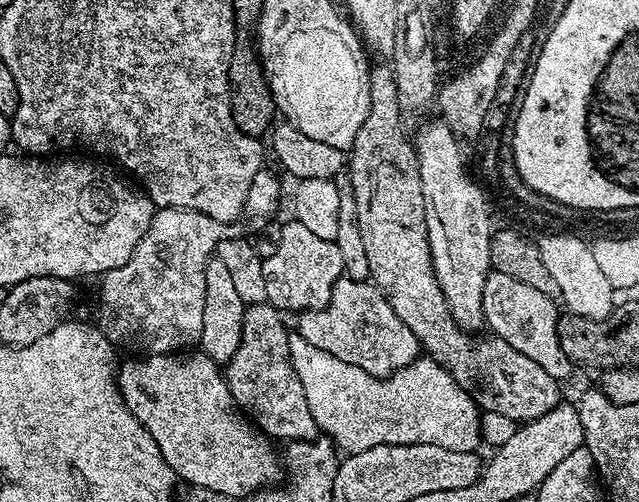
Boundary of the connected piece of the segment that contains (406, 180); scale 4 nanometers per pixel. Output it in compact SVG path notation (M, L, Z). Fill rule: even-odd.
M387 63L371 69L370 78L370 114L362 122L362 130L354 138L350 149L350 175L354 202L358 202L358 226L362 226L362 242L366 242L366 258L370 261L370 280L383 292L390 306L406 326L418 338L423 351L440 367L445 368L456 379L460 387L465 388L469 396L485 413L502 414L517 422L527 422L542 418L561 403L561 385L534 358L526 358L510 342L498 336L485 335L485 340L475 340L448 311L448 303L442 294L442 286L436 277L432 265L432 251L428 241L428 223L426 222L426 198L422 194L422 178L418 174L416 145L410 139L404 115L398 106L396 79Z

